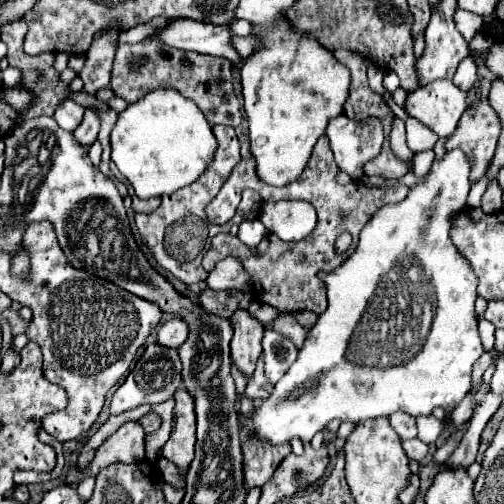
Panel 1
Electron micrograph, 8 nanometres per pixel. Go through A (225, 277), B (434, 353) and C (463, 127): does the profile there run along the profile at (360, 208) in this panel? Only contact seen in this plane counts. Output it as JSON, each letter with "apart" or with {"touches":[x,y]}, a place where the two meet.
{"A":{"touches":[241,263]},"B":{"touches":[325,282]},"C":"apart"}

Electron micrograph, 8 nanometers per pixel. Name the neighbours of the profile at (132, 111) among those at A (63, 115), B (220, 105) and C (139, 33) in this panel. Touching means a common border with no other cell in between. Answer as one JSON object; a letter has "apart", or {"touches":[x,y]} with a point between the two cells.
{"A":"apart","B":{"touches":[179,93]},"C":"apart"}

